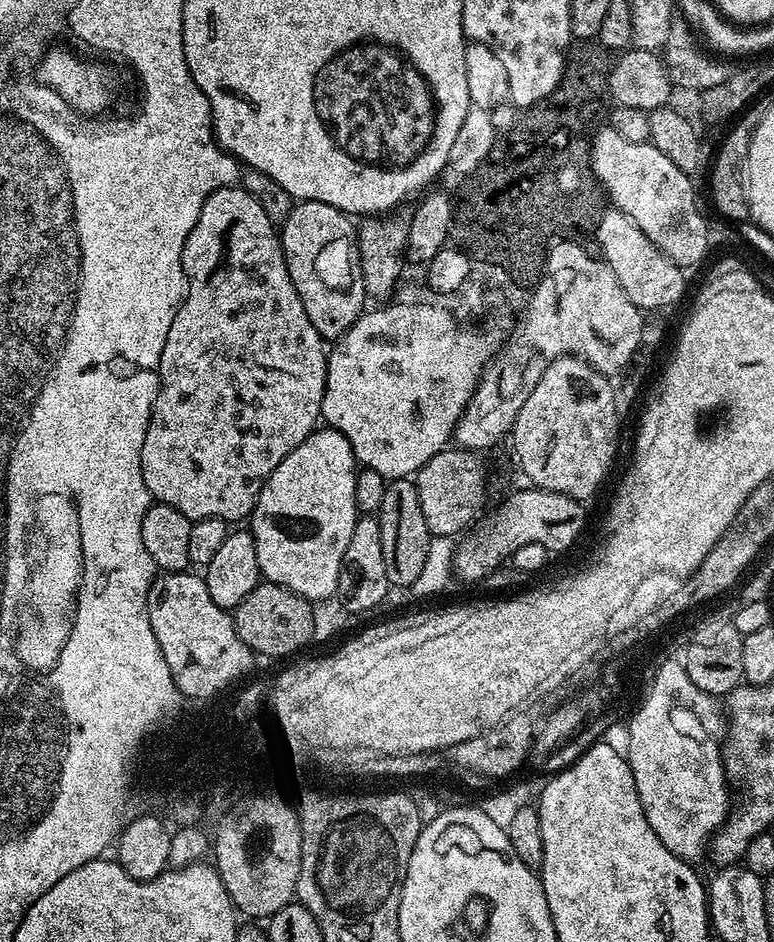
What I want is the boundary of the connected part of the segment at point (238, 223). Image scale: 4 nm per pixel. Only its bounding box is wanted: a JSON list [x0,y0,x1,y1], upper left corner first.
[140,186,328,522]

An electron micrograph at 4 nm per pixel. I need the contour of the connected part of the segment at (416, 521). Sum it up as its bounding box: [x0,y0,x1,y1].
[378,478,433,590]

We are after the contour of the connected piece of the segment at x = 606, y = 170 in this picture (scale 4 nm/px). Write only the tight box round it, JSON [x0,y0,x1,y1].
[594,132,710,270]

